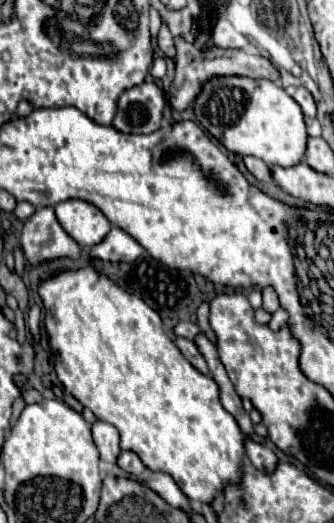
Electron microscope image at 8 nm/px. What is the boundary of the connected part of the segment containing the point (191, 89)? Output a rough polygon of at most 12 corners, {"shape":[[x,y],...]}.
{"shape":[[174,37],[172,109],[186,109],[214,75],[280,81],[262,55],[202,51]]}

